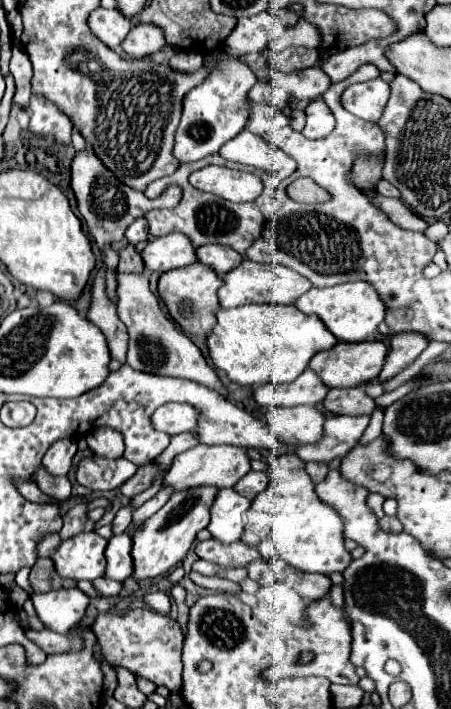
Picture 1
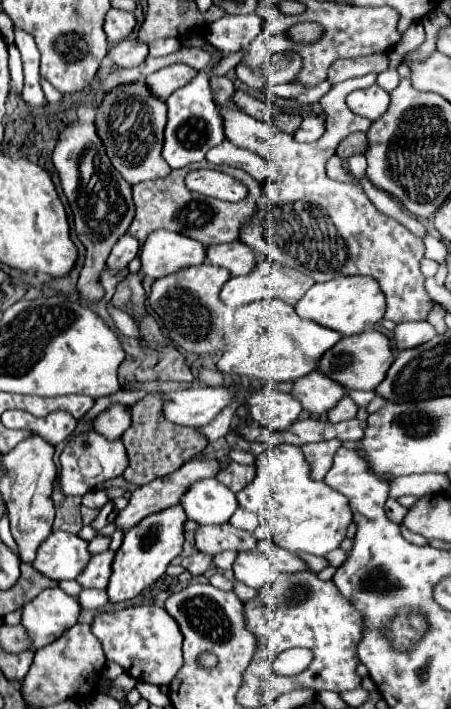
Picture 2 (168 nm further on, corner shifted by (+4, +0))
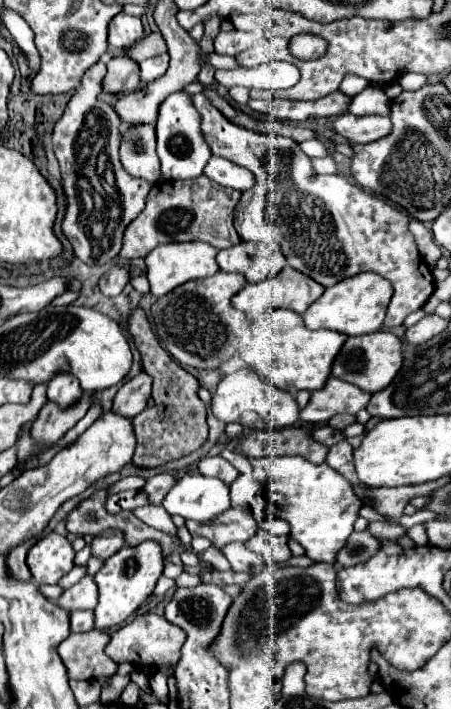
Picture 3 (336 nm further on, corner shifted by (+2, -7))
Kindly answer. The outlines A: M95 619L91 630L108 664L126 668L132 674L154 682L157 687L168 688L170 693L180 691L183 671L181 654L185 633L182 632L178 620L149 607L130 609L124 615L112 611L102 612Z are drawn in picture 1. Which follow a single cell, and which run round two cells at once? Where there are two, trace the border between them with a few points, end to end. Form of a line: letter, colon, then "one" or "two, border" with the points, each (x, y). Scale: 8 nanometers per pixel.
A: one

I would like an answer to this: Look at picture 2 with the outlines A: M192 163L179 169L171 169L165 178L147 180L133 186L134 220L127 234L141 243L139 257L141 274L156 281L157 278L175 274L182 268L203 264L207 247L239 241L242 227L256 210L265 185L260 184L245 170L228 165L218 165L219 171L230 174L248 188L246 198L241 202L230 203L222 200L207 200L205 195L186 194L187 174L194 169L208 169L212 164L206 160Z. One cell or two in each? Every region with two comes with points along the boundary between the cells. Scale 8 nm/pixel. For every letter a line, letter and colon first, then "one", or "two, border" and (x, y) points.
A: two, border (141, 243), (155, 229), (164, 228), (192, 237), (206, 247)

